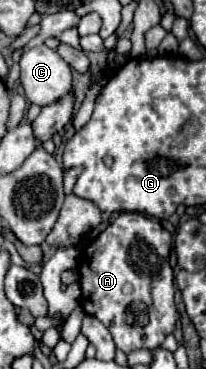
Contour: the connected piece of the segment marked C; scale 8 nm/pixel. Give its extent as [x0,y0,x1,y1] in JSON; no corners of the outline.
[19,45,71,105]

